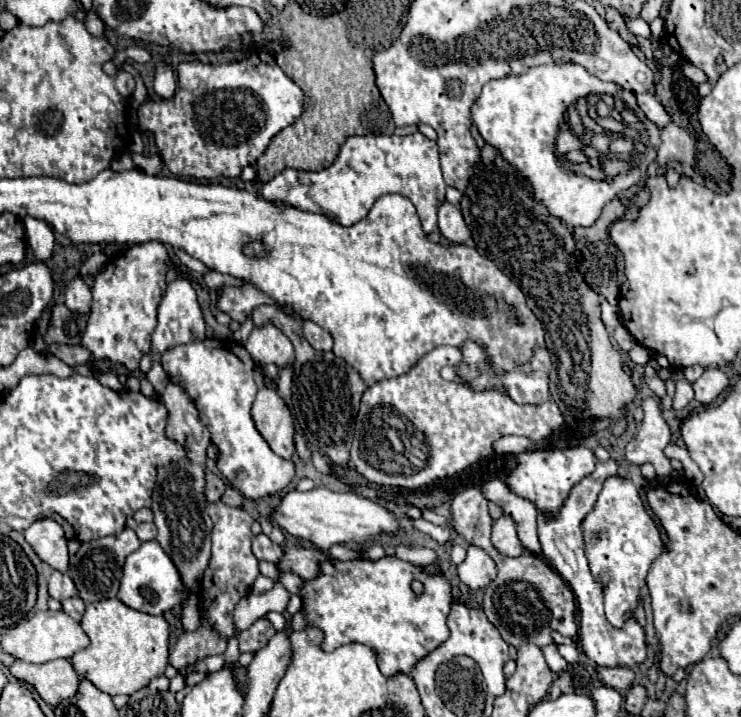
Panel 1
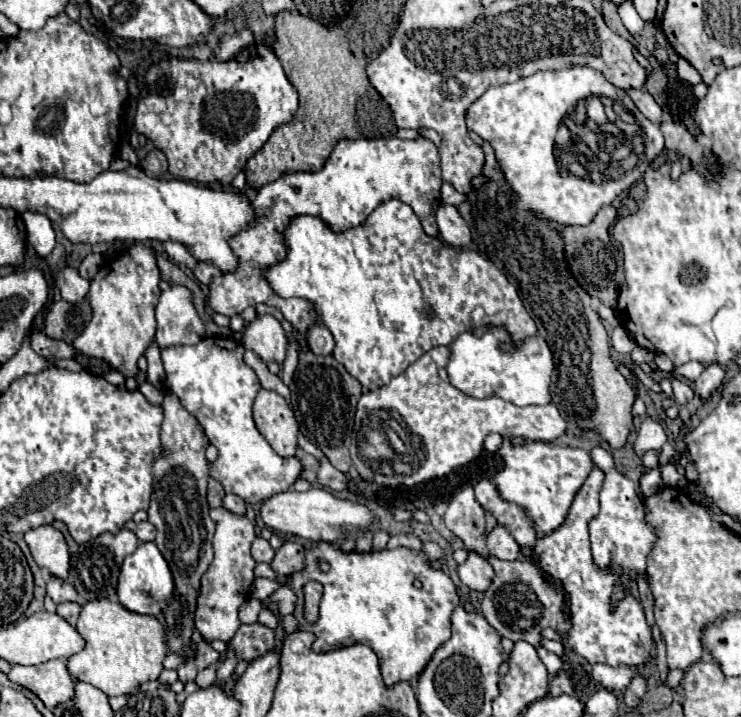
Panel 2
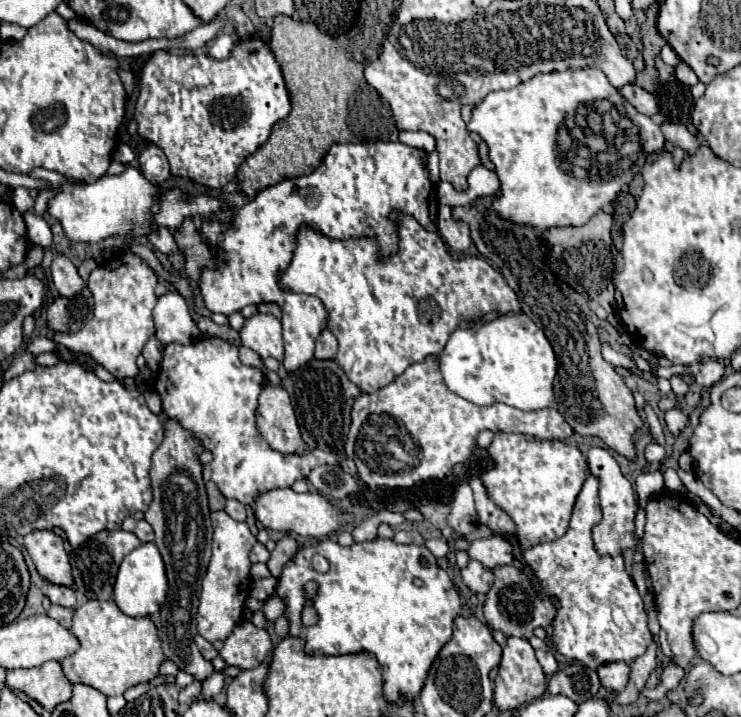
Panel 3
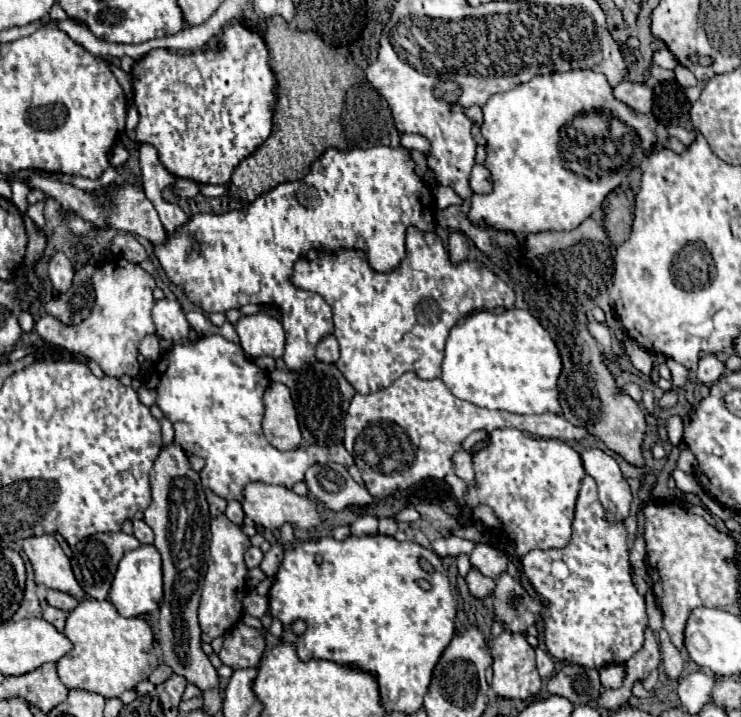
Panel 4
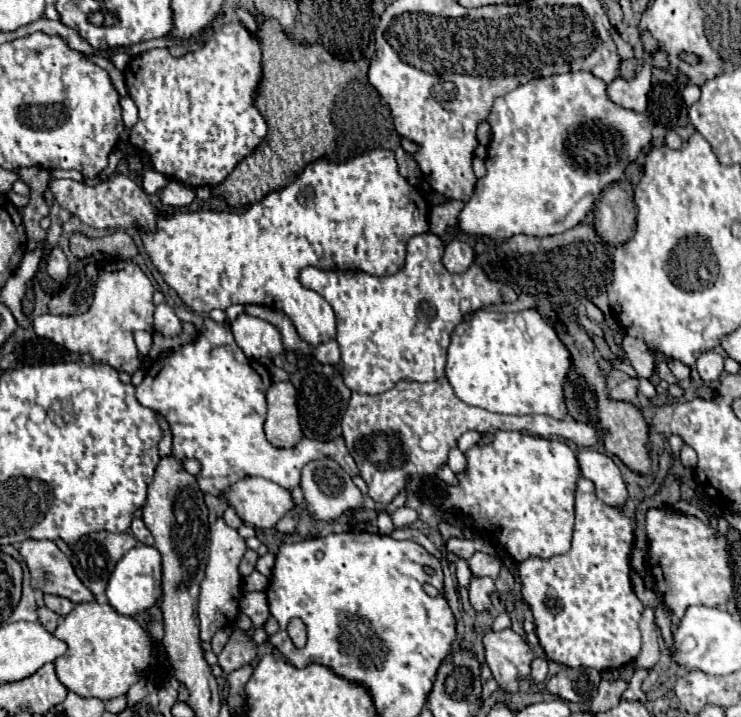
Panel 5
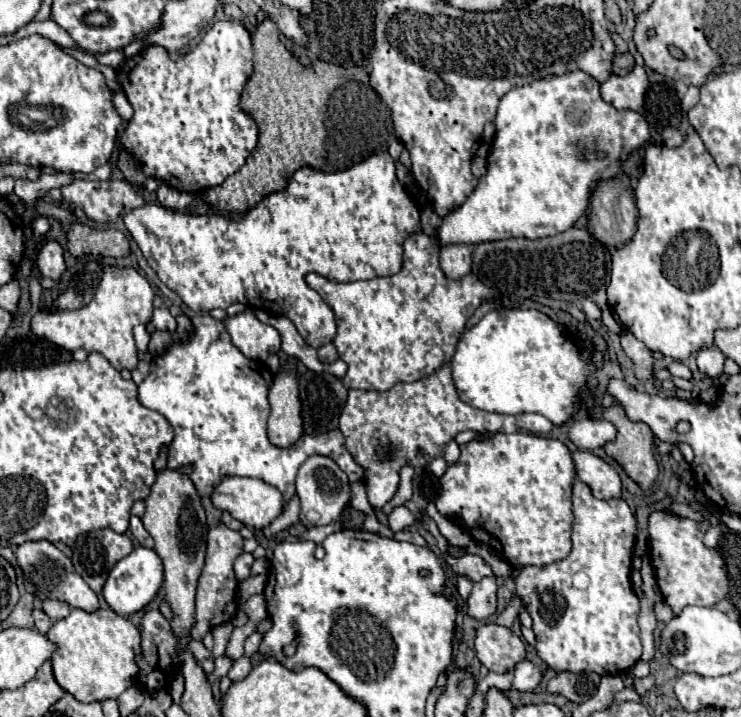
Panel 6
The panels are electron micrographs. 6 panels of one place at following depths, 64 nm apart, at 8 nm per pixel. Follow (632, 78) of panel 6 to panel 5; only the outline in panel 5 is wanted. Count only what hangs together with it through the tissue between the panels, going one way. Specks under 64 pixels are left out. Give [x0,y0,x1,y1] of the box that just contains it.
[608,52,667,112]

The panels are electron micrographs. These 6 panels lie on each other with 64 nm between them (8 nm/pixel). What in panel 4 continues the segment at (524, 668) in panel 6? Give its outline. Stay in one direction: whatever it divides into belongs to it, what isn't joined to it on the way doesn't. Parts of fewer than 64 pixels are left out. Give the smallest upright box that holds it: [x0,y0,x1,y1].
[536,648,554,678]

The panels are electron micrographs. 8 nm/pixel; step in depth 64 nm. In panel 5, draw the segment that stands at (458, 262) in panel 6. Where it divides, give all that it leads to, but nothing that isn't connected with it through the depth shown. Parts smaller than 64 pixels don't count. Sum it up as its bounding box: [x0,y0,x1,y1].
[442,238,474,274]

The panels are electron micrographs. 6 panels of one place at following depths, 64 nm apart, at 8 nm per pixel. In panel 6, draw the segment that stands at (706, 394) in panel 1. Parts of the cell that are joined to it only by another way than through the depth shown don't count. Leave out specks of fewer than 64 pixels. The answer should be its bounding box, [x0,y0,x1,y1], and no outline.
[696,346,724,378]

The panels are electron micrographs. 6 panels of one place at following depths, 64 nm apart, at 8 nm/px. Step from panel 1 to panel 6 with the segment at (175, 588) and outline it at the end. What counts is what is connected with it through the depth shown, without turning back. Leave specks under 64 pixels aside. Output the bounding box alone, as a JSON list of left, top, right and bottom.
[102,546,162,616]

